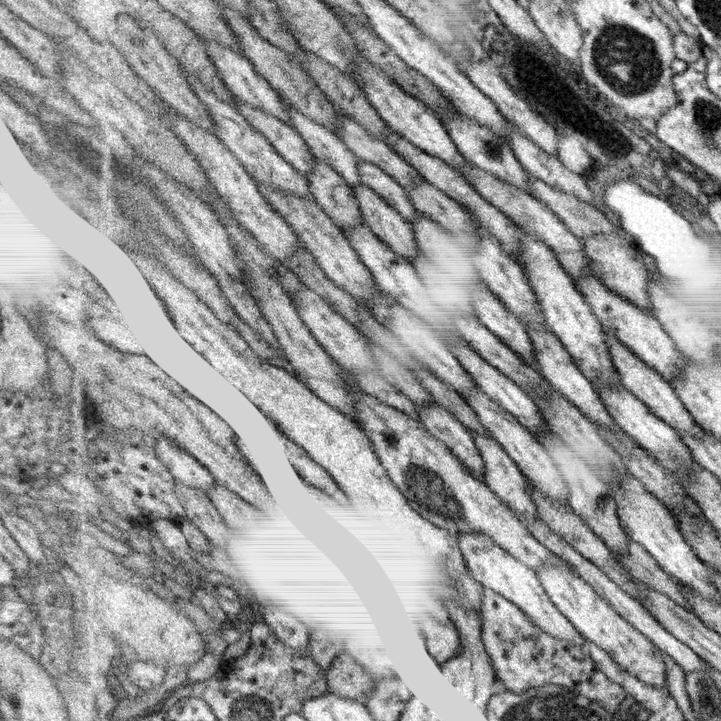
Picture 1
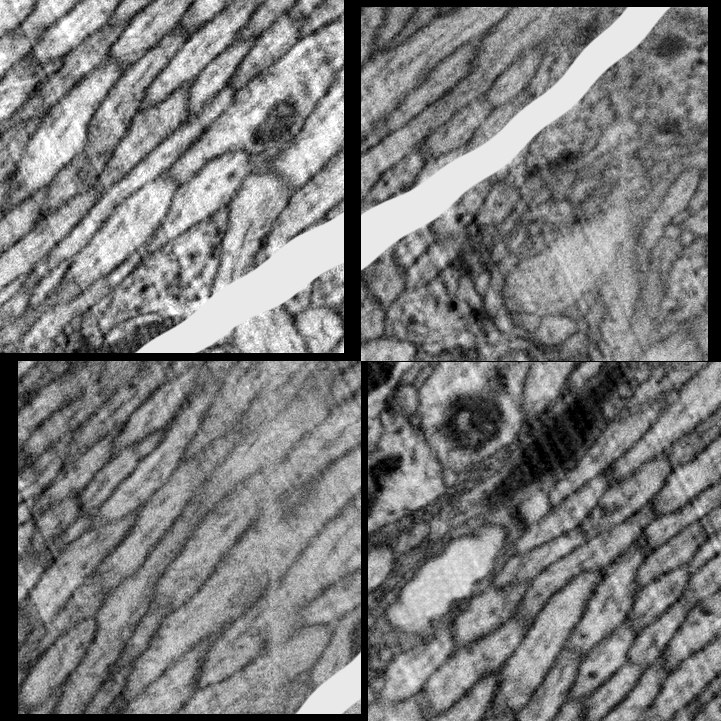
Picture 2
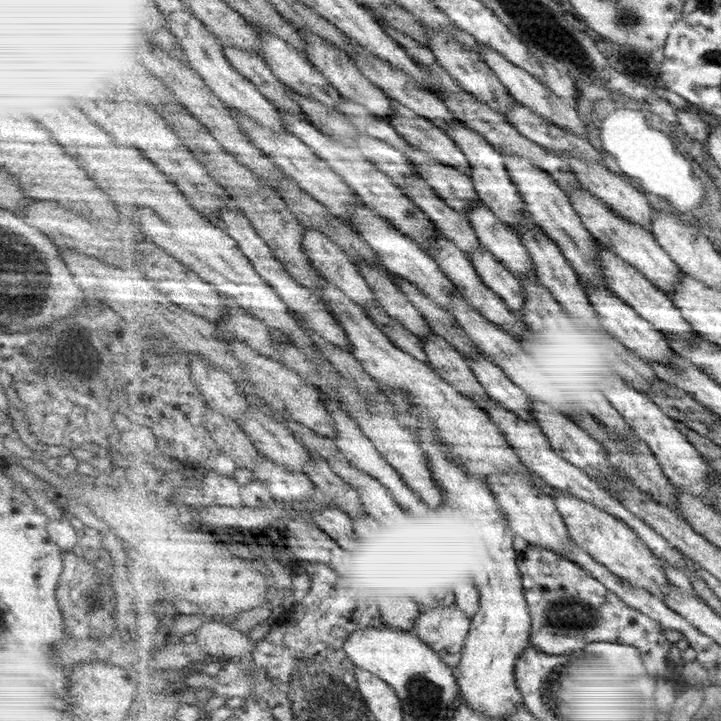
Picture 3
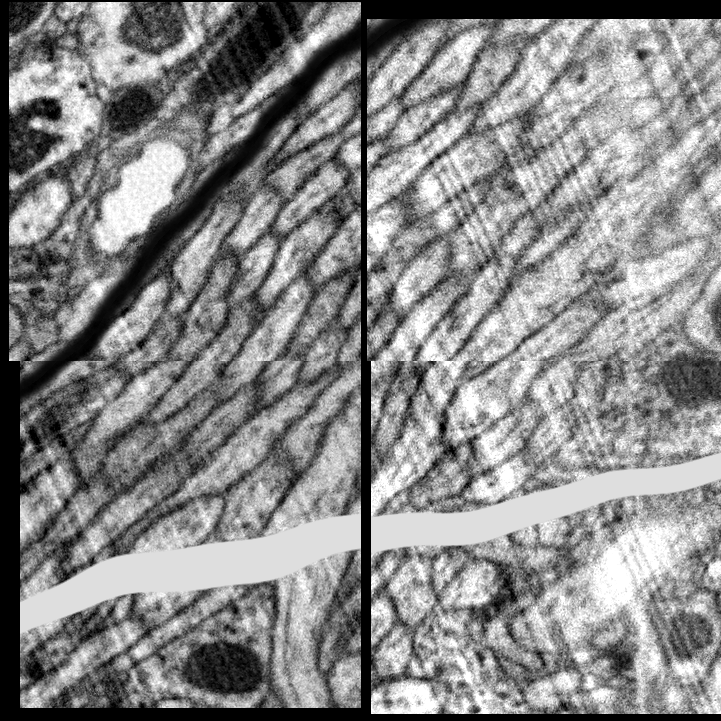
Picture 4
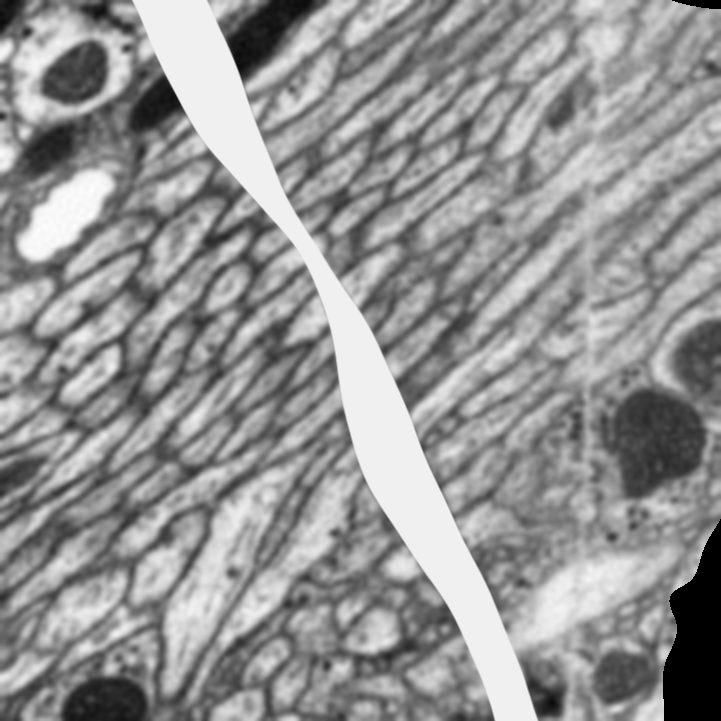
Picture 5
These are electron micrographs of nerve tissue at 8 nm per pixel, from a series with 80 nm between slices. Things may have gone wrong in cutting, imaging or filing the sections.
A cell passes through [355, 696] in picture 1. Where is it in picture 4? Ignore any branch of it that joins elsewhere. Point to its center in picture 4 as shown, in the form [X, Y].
[391, 658]

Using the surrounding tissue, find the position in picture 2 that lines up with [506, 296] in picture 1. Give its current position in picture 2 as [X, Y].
[583, 656]

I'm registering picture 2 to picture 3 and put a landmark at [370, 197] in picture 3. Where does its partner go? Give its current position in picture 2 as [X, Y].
[31, 580]

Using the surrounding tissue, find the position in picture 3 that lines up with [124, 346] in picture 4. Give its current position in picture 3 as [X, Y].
[620, 329]

